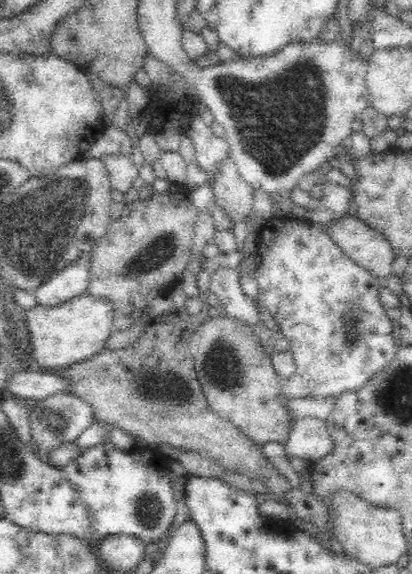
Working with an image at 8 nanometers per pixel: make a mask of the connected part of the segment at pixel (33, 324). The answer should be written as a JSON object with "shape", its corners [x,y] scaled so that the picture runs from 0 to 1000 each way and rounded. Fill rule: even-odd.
{"shape":[[[206,509],[138,533],[90,530],[85,537],[61,540],[61,554],[80,631],[104,641],[163,641],[226,624],[250,606],[255,592],[274,578],[279,540],[255,519],[231,519]]]}

